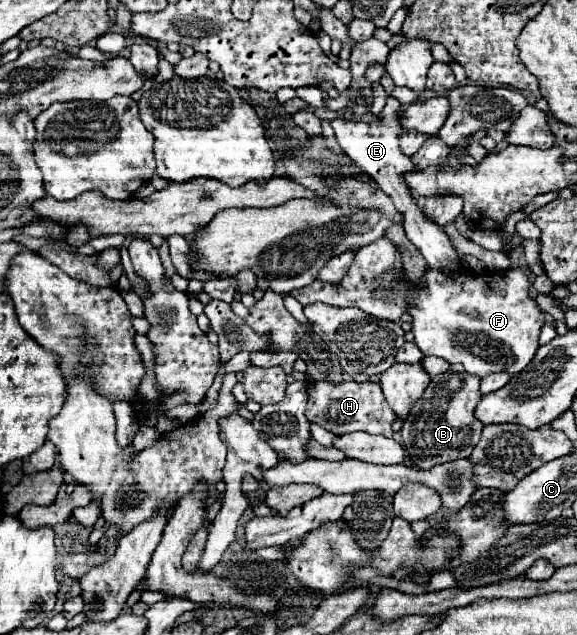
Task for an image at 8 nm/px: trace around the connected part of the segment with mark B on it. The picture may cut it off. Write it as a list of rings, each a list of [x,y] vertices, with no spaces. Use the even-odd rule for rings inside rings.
[[[450,364],[444,378],[446,380],[440,380],[440,376],[432,378],[430,386],[414,404],[402,426],[402,444],[410,456],[410,464],[422,470],[432,468],[434,464],[468,458],[484,428],[484,424],[474,416],[474,410],[482,398],[480,376],[468,374],[462,364]]]

